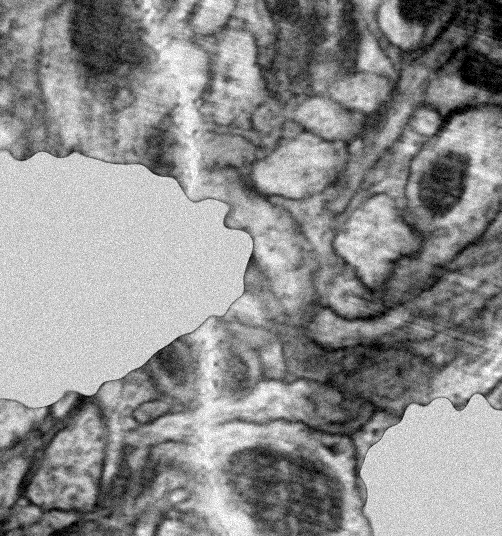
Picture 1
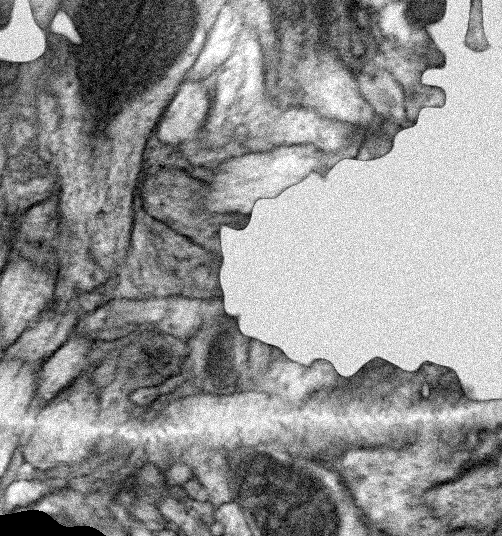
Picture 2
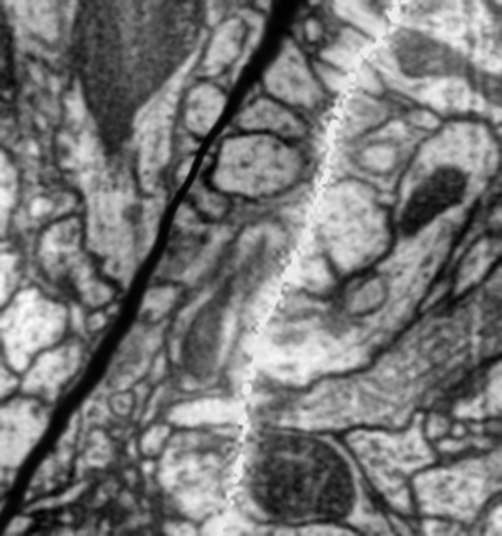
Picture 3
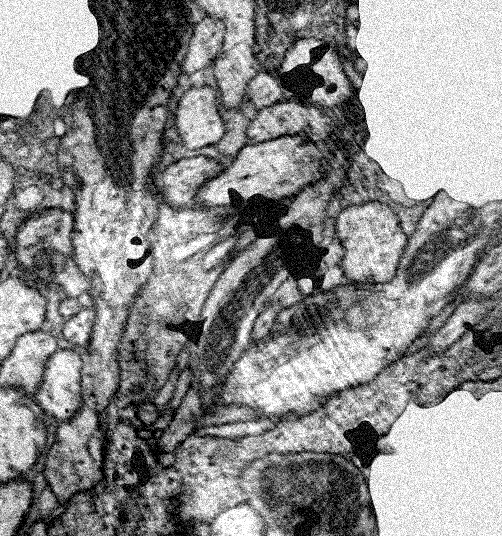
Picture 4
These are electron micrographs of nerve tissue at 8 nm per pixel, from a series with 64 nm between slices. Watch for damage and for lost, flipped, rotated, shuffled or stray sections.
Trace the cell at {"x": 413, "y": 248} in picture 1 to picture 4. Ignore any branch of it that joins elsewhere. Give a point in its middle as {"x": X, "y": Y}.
{"x": 375, "y": 247}

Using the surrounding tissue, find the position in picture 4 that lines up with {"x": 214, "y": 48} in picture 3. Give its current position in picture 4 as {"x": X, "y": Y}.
{"x": 202, "y": 41}

